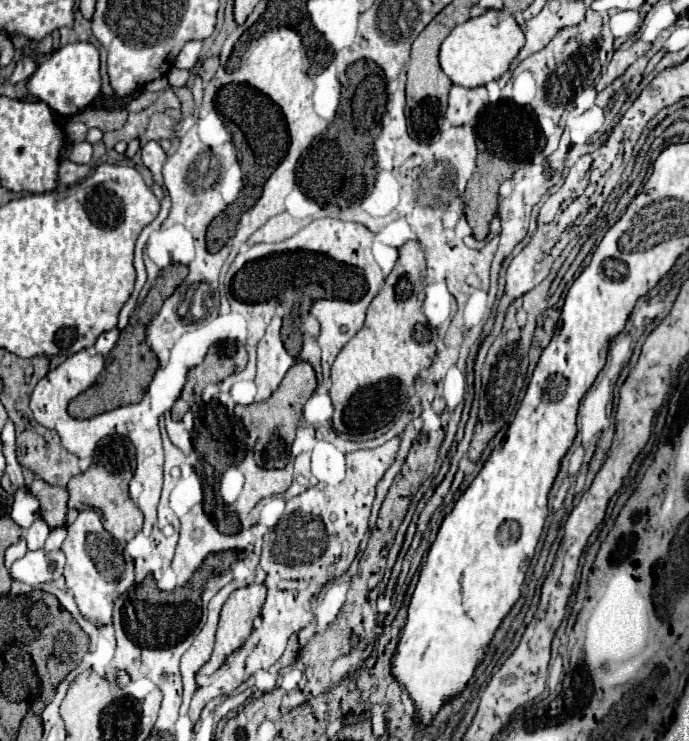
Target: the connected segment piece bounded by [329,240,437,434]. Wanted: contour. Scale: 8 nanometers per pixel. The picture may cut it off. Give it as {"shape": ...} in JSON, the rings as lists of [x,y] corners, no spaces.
{"shape":[[[409,240],[399,250],[399,260],[395,262],[391,274],[385,278],[385,286],[375,296],[375,300],[367,308],[365,326],[341,348],[339,356],[331,366],[331,400],[335,406],[333,426],[337,432],[347,434],[363,434],[373,432],[377,428],[387,426],[407,404],[409,392],[415,384],[415,378],[423,368],[431,366],[431,358],[435,354],[437,330],[429,326],[423,314],[423,300],[425,300],[425,254],[419,240]]]}

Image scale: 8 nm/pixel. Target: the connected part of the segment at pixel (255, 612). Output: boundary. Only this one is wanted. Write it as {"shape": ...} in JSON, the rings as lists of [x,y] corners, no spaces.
{"shape":[[[249,584],[245,588],[239,588],[235,590],[227,602],[223,604],[223,610],[221,610],[221,618],[219,618],[219,628],[217,628],[217,636],[215,636],[215,648],[213,648],[213,654],[211,654],[211,660],[207,664],[203,664],[203,668],[199,668],[197,672],[197,678],[207,678],[211,676],[223,662],[225,658],[235,652],[239,646],[245,644],[245,640],[249,638],[251,630],[253,630],[253,620],[261,614],[261,608],[265,604],[265,586],[263,584]]]}

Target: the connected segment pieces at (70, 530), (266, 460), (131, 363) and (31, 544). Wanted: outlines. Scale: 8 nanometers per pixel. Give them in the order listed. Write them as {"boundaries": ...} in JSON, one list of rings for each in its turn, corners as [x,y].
{"boundaries":[[[[85,508],[79,512],[77,520],[67,526],[67,538],[61,546],[61,550],[67,556],[65,562],[65,584],[67,590],[75,596],[75,602],[79,606],[79,612],[95,622],[95,624],[109,624],[113,602],[117,596],[121,596],[135,580],[131,564],[123,558],[123,544],[119,544],[101,524],[99,514],[93,508]]],[[[297,362],[289,368],[279,388],[265,402],[235,408],[235,416],[241,418],[247,430],[247,448],[253,452],[259,468],[275,470],[287,466],[287,462],[291,460],[291,442],[295,440],[295,430],[301,422],[303,404],[313,394],[315,386],[317,386],[317,378],[311,364]]],[[[131,320],[129,326],[121,332],[115,348],[109,354],[105,370],[101,372],[97,382],[91,386],[91,390],[79,394],[77,398],[73,398],[69,402],[69,414],[73,418],[77,418],[77,420],[83,420],[83,418],[93,418],[97,414],[115,410],[119,406],[137,404],[143,398],[143,394],[145,394],[157,366],[159,364],[157,364],[151,348],[145,342],[145,326],[139,324],[137,320]]],[[[37,518],[37,520],[31,524],[31,528],[25,532],[25,536],[27,536],[27,548],[29,548],[29,550],[39,550],[39,548],[43,548],[49,532],[51,532],[51,528],[49,528],[41,518]]]]}

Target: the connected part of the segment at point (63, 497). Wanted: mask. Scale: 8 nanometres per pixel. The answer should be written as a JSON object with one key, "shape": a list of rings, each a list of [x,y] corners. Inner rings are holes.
{"shape":[[[35,478],[29,490],[41,504],[41,518],[51,528],[61,526],[65,522],[65,512],[67,512],[67,490],[59,486],[49,486],[47,482],[43,484],[43,480],[39,478]]]}

